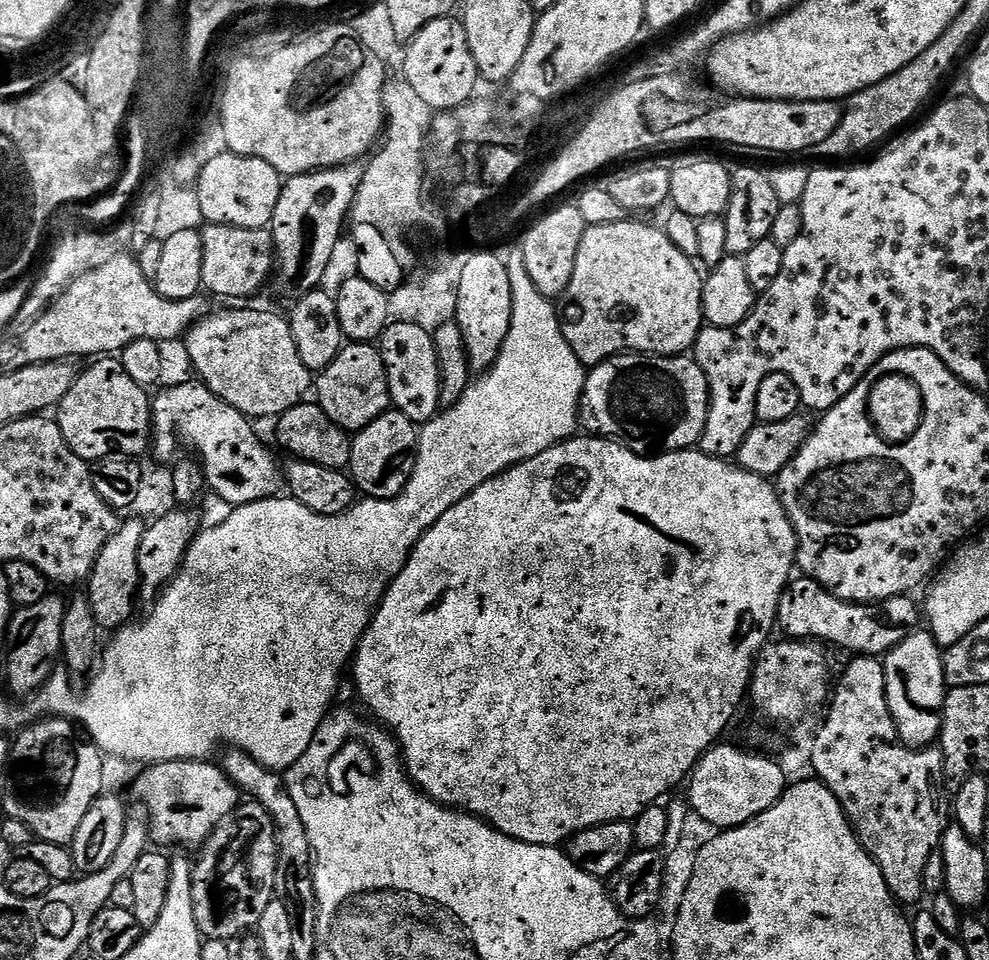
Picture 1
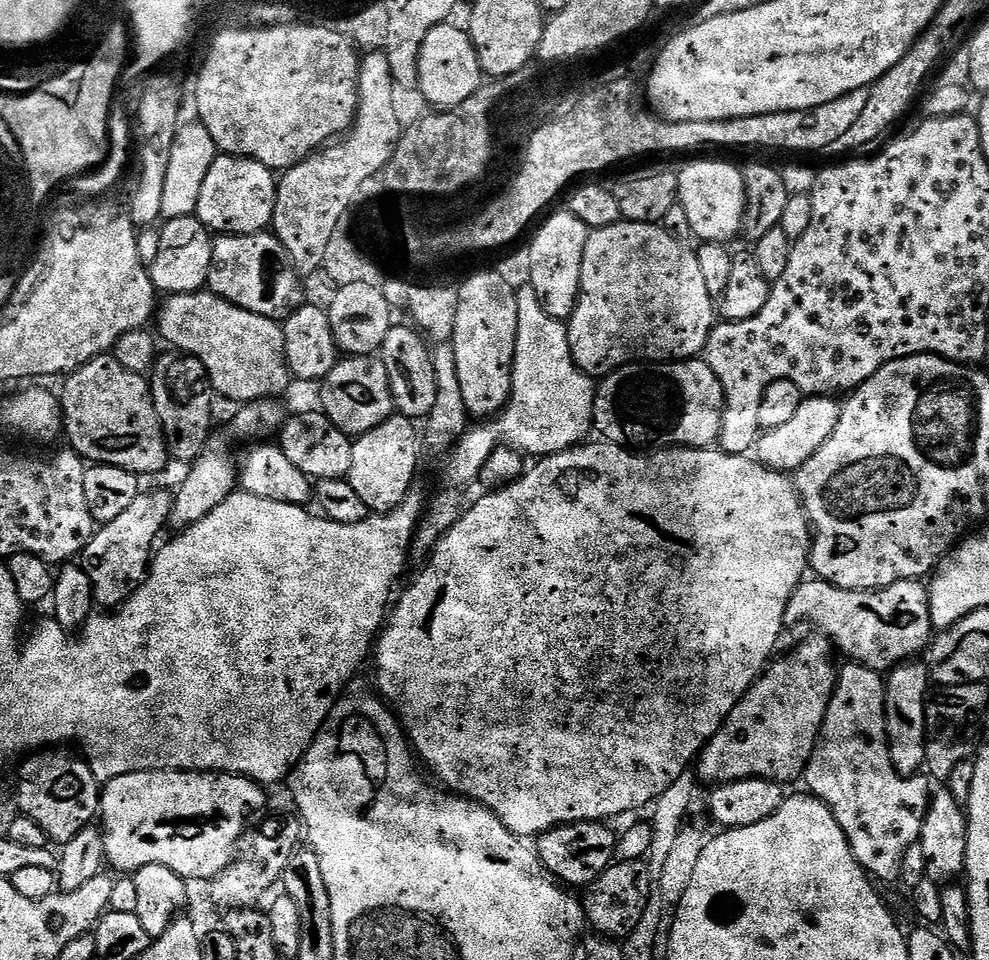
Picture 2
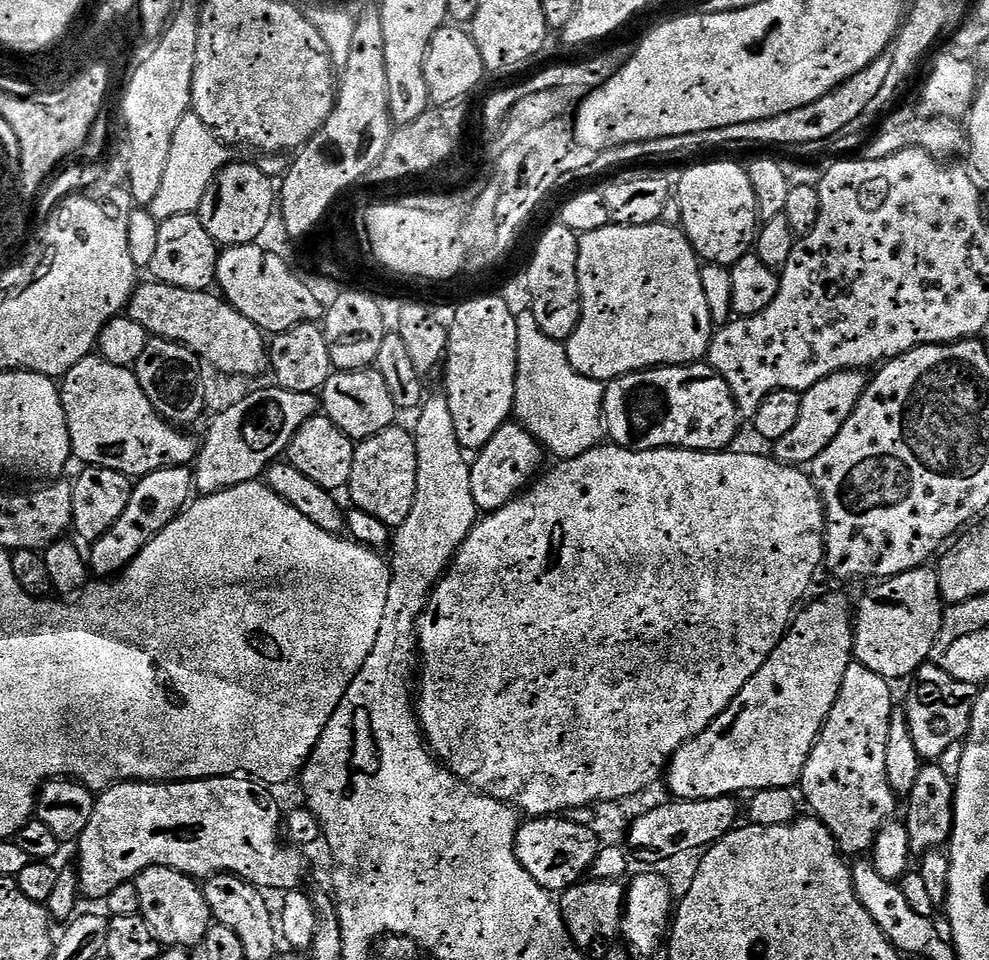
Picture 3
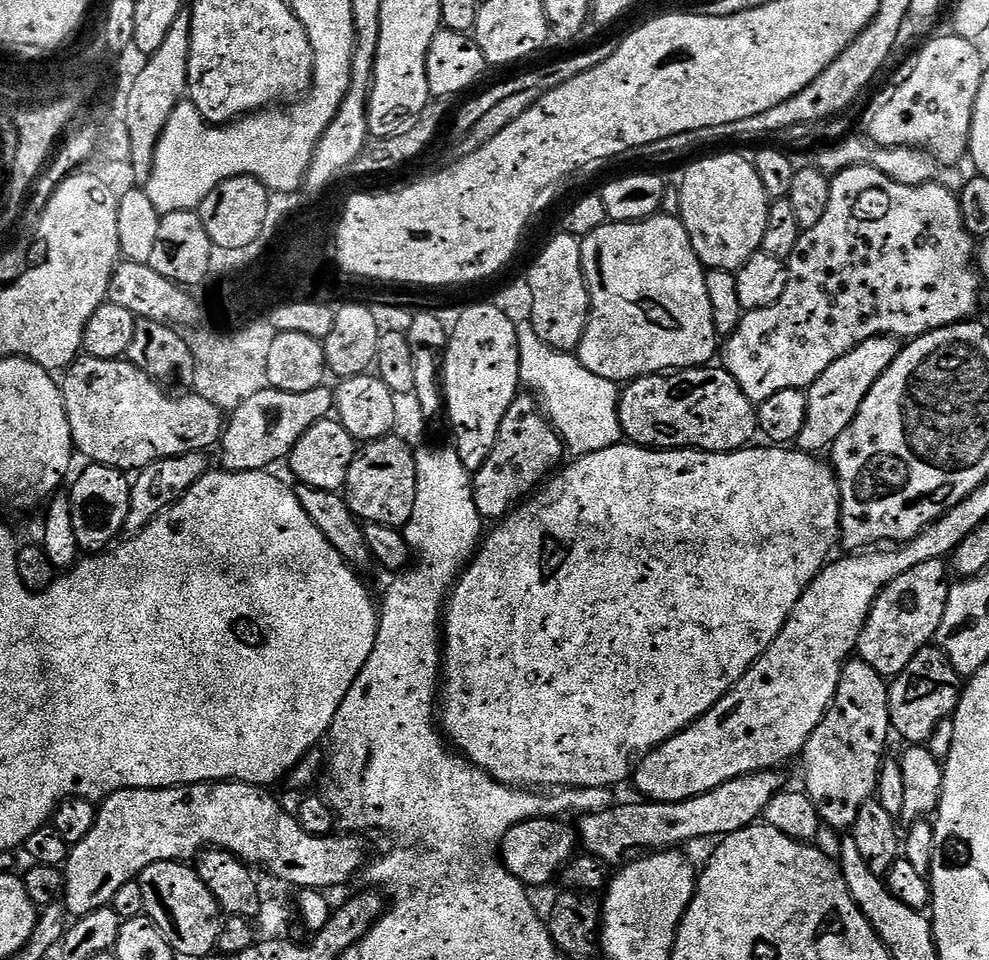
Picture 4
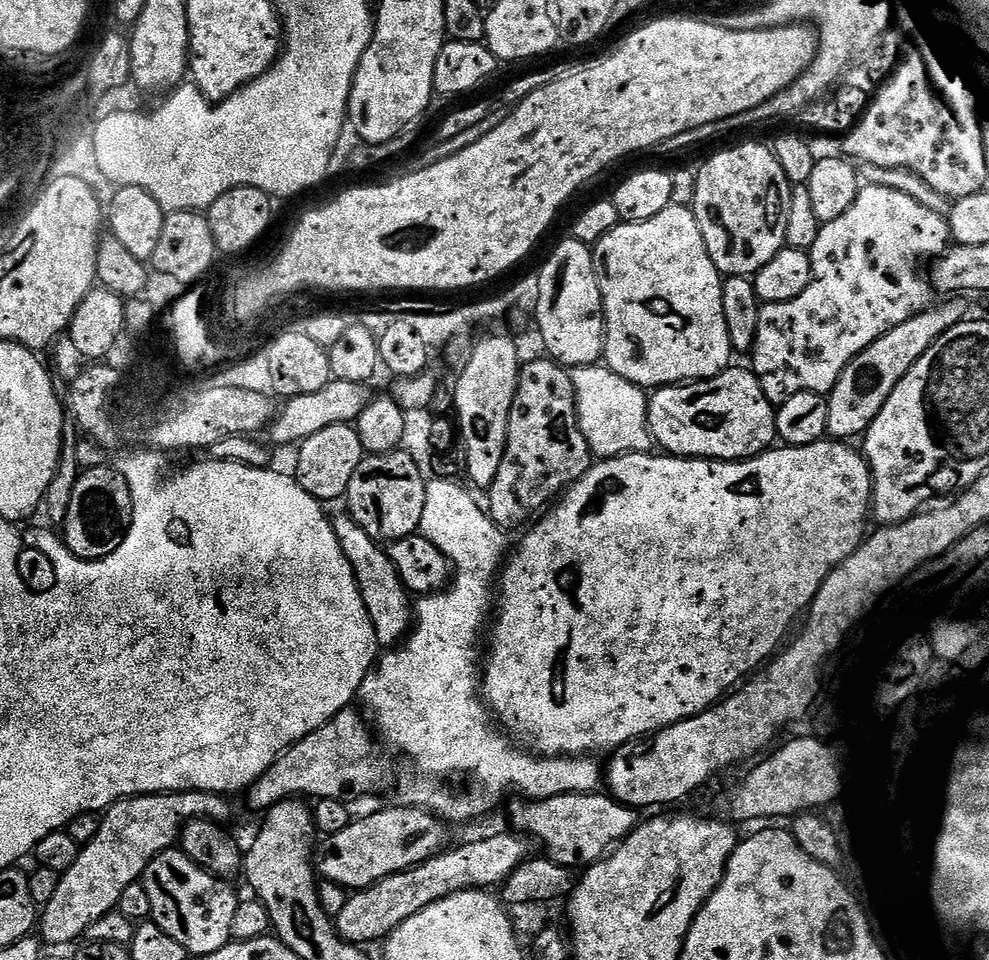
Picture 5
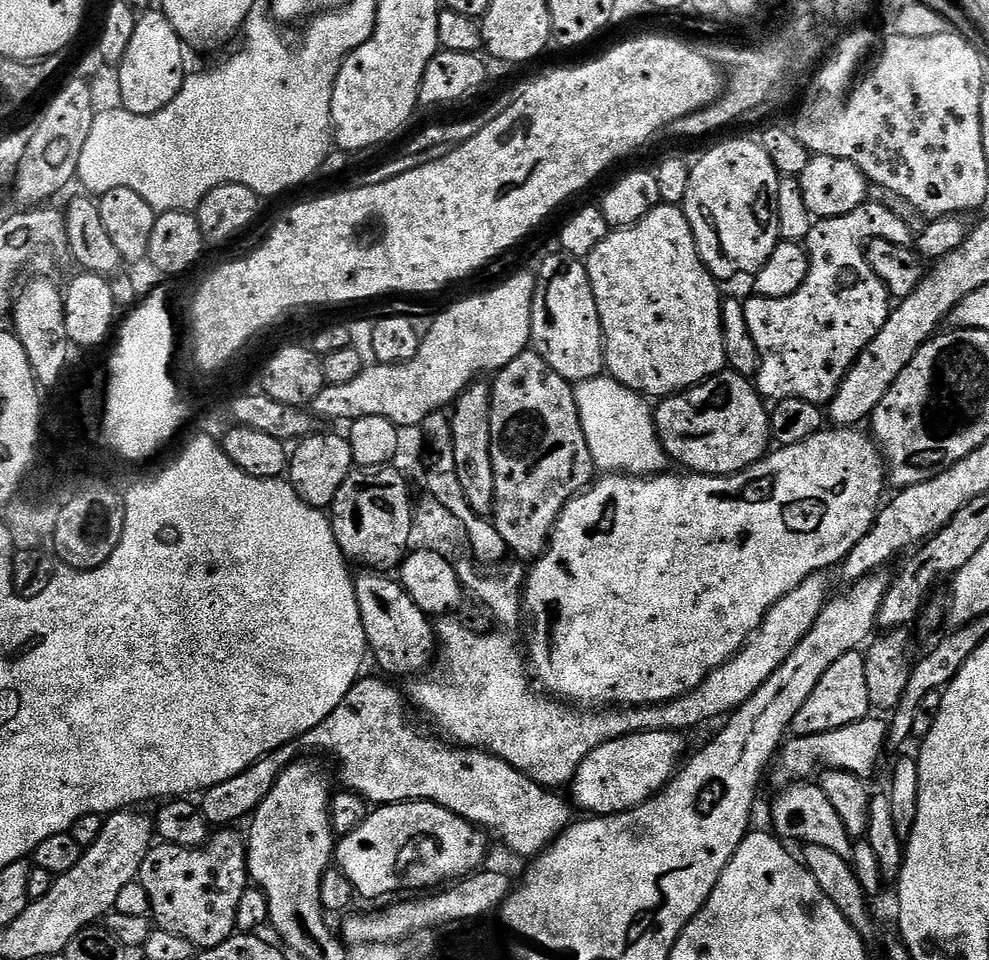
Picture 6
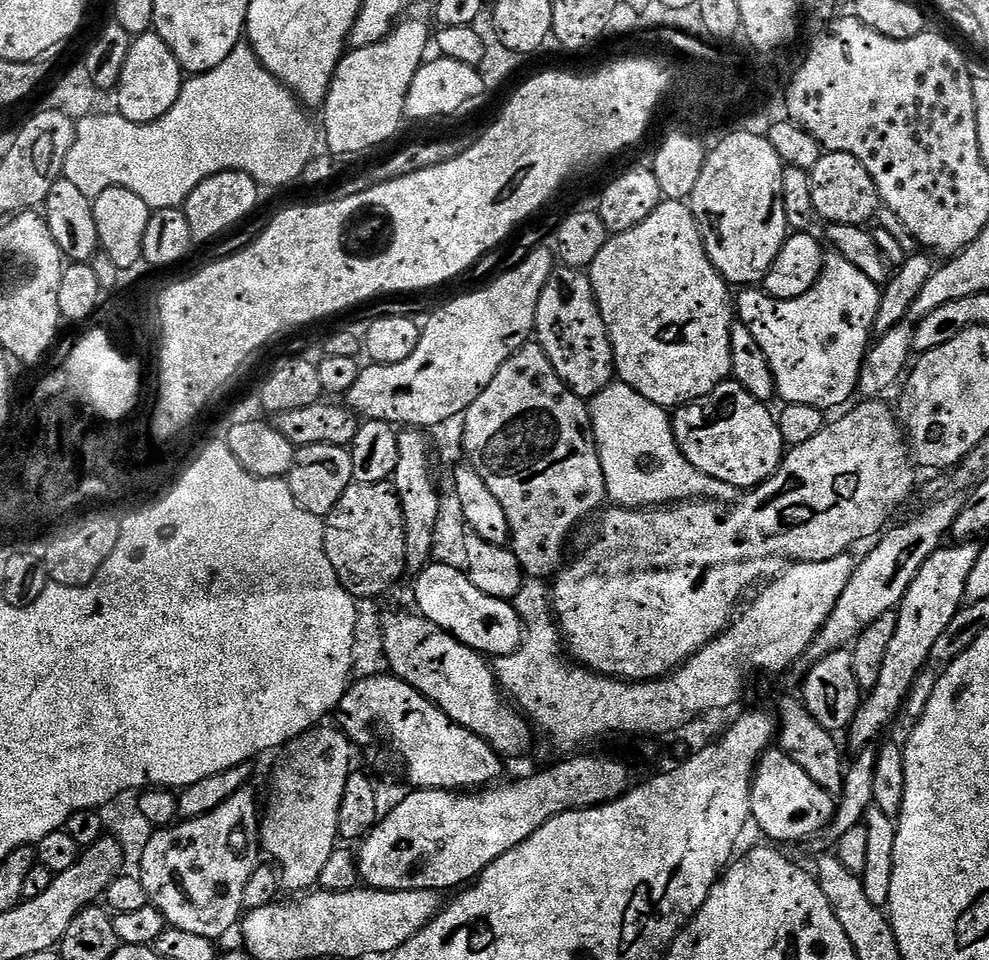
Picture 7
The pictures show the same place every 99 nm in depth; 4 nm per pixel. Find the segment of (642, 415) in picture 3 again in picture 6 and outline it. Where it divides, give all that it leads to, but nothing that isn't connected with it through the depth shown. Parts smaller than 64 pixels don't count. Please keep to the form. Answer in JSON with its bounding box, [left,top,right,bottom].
[654,370,770,476]

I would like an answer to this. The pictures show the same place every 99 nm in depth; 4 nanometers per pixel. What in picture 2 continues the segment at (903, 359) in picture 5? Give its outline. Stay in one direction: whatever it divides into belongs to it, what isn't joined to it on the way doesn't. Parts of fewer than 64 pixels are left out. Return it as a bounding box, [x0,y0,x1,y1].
[754,395,841,473]

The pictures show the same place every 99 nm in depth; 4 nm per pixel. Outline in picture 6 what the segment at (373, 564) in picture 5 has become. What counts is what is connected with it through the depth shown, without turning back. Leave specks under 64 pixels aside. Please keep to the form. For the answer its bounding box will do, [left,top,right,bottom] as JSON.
[354,570,438,678]

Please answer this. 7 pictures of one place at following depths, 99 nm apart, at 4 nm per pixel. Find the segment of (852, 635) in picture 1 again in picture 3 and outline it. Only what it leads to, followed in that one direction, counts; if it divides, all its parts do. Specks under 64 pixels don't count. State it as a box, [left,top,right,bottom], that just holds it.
[854,567,946,682]

